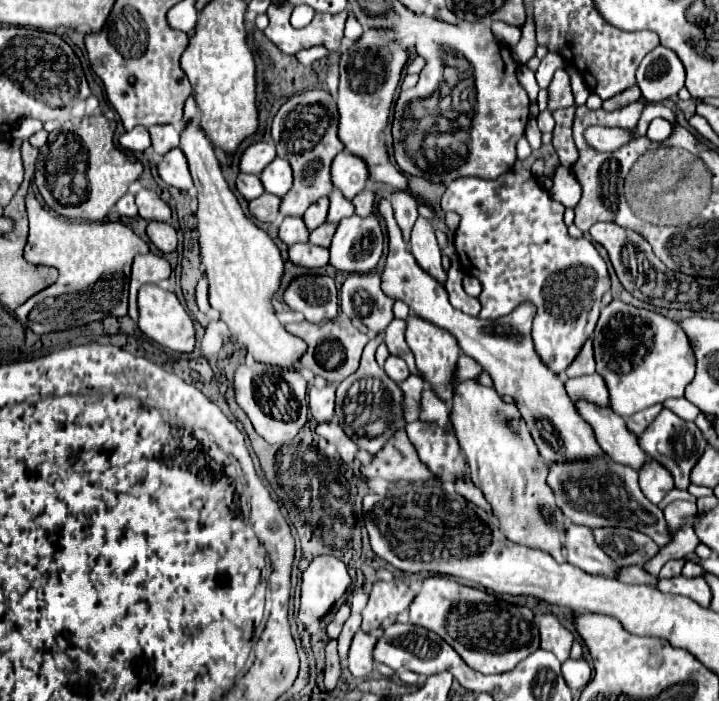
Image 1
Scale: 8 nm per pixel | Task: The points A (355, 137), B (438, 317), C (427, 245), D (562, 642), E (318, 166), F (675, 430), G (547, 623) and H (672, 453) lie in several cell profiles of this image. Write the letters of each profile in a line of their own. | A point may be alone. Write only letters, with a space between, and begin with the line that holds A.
A
B
C
D G
E
F H

